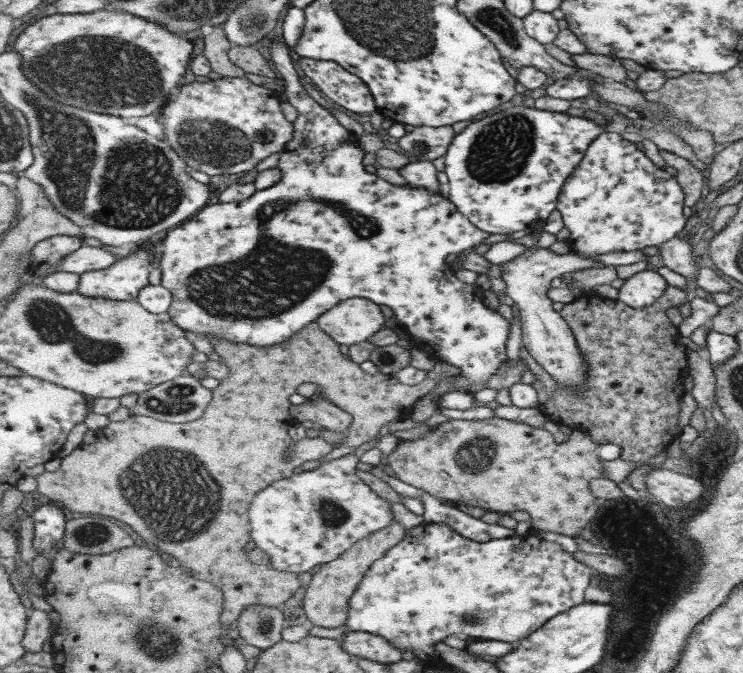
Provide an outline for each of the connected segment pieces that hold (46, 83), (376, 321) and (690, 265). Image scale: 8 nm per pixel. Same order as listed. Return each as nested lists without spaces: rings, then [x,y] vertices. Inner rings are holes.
[[[99,10],[88,14],[58,14],[43,17],[28,26],[15,40],[12,48],[22,56],[21,68],[25,76],[41,90],[59,102],[83,110],[119,117],[149,116],[162,110],[157,100],[163,92],[181,82],[190,70],[195,46],[187,38],[171,32],[167,27],[120,10]]]
[[[363,297],[342,300],[316,321],[339,344],[349,347],[353,343],[367,341],[385,328],[380,304]]]
[[[673,237],[658,246],[663,255],[664,266],[679,273],[684,278],[693,278],[699,267],[693,259],[691,243],[685,238]]]

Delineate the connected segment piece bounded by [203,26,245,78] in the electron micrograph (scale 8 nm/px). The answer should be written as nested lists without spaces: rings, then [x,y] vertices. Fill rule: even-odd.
[[[223,27],[205,31],[203,54],[209,59],[212,70],[222,77],[244,77],[245,71],[229,56],[229,50],[236,44],[229,40]]]

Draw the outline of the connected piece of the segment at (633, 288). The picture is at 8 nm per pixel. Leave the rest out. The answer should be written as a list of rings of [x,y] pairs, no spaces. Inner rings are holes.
[[[647,269],[624,281],[618,300],[636,309],[648,307],[666,293],[668,286],[661,274]]]

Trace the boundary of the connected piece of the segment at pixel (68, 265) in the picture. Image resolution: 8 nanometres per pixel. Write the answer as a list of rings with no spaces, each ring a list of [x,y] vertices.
[[[84,244],[79,250],[63,257],[58,262],[56,268],[51,269],[82,275],[84,272],[109,268],[117,262],[119,253],[118,251],[112,251],[110,249],[105,250],[102,246],[91,247]]]

